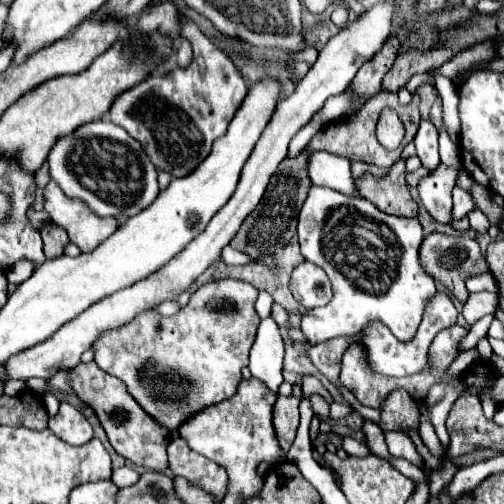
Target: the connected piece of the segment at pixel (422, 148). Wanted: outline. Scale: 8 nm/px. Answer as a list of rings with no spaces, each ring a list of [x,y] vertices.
[[[421,121],[419,131],[415,135],[415,145],[417,145],[417,155],[421,159],[421,163],[433,171],[433,167],[439,165],[439,145],[437,145],[437,129],[431,121]]]

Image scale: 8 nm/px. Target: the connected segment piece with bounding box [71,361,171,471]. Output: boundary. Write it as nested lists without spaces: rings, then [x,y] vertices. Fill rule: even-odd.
[[[79,363],[77,367],[73,367],[73,377],[71,377],[71,385],[77,391],[77,395],[95,409],[107,437],[109,443],[113,445],[113,449],[125,457],[127,461],[151,469],[155,471],[163,471],[168,468],[167,445],[169,445],[169,429],[161,427],[153,417],[145,415],[145,411],[141,411],[141,407],[137,407],[137,401],[127,393],[125,385],[105,373],[103,369],[97,367],[97,363]],[[151,437],[151,441],[149,441]],[[149,445],[149,447],[147,447]]]

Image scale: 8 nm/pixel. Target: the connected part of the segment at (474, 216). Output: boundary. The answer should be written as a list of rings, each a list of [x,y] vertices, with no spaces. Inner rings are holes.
[[[475,209],[473,213],[467,215],[469,217],[469,223],[471,223],[471,229],[477,231],[477,233],[485,233],[489,229],[489,221],[485,217],[485,213],[481,213],[481,209]]]

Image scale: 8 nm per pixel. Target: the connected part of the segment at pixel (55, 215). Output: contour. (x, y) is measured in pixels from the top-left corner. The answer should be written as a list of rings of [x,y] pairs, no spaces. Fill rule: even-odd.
[[[53,181],[47,183],[43,197],[51,223],[63,227],[69,235],[69,241],[75,243],[83,253],[91,253],[119,227],[115,217],[97,217],[79,199],[63,195],[63,191]]]

